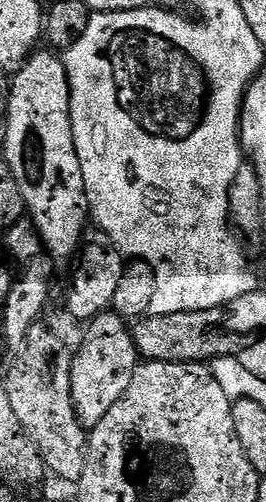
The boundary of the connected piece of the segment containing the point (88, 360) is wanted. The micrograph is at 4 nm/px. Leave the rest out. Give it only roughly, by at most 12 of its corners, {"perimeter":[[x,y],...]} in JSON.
{"perimeter":[[87,323],[72,355],[74,412],[92,431],[136,367],[129,323]]}

